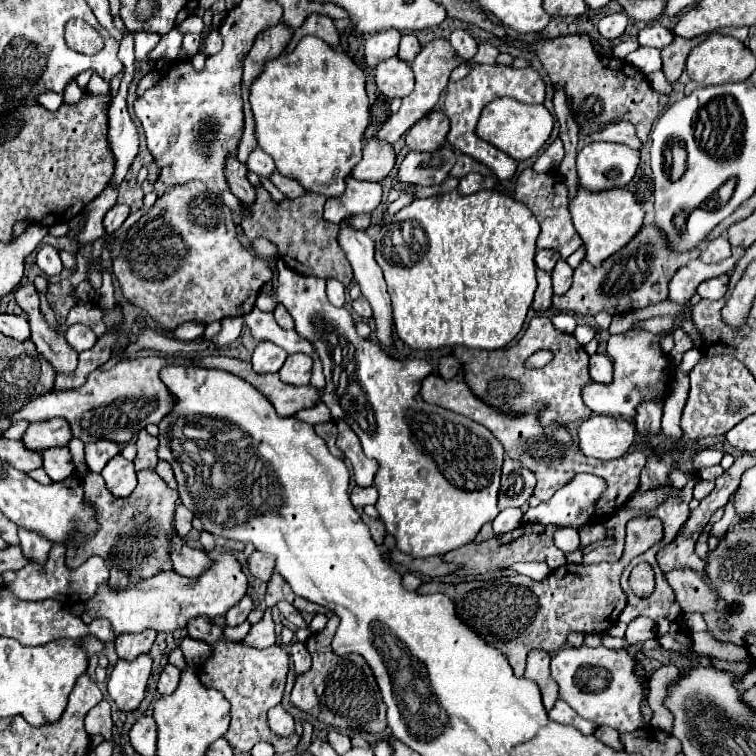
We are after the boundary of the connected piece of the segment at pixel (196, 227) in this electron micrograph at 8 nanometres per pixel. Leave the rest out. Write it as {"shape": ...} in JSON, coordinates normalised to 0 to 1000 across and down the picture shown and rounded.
{"shape":[[[266,239],[231,245],[210,261],[179,298],[173,298],[157,340],[149,343],[149,361],[160,374],[165,396],[192,409],[218,438],[229,438],[247,425],[274,430],[284,422],[327,417],[337,406],[345,380],[361,366],[353,345],[343,343],[313,319],[306,279],[298,274],[292,261],[276,255]]]}

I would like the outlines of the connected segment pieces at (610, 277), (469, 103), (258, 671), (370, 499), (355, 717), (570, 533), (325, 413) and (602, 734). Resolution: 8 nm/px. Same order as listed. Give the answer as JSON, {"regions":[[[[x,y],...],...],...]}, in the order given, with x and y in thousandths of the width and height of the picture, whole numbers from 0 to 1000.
{"regions":[[[[856,295],[840,311],[840,316],[835,316],[819,335],[798,345],[798,351],[784,353],[779,345],[771,345],[761,356],[755,382],[747,390],[731,393],[731,409],[769,417],[790,417],[795,411],[806,417],[821,417],[853,409],[861,401],[874,401],[882,396],[882,377],[890,361],[917,340],[925,340],[925,329],[917,329],[914,335],[890,335],[882,327],[874,306]]],[[[631,86],[610,107],[594,107],[591,118],[589,118],[589,152],[597,160],[597,171],[594,171],[591,187],[602,197],[607,197],[610,202],[634,210],[660,237],[676,237],[679,229],[681,229],[681,224],[684,224],[684,213],[676,210],[673,205],[668,205],[665,200],[660,200],[657,194],[649,194],[649,189],[639,187],[628,176],[636,144],[647,134],[652,134],[657,128],[665,128],[665,126],[679,128],[679,131],[692,134],[692,136],[705,136],[705,139],[708,136],[718,136],[721,134],[721,107],[718,107],[718,102],[705,89],[681,91],[676,86]]],[[[261,816],[247,827],[247,835],[255,845],[274,848],[282,853],[282,869],[263,885],[263,898],[271,909],[292,911],[292,917],[306,930],[306,959],[298,970],[298,978],[303,978],[306,988],[316,993],[332,993],[337,983],[353,980],[364,988],[366,999],[374,999],[377,993],[385,993],[396,983],[396,972],[388,975],[369,975],[364,972],[353,959],[353,940],[372,930],[374,911],[377,911],[377,896],[382,888],[382,866],[369,853],[353,856],[353,858],[337,858],[327,856],[321,851],[308,851],[295,843],[295,835],[279,824],[274,816]]],[[[467,644],[464,649],[464,665],[470,671],[483,671],[483,668],[496,668],[499,663],[499,647],[491,644]]],[[[438,816],[433,829],[422,837],[411,837],[403,848],[406,861],[414,869],[414,880],[403,893],[396,893],[390,901],[390,909],[385,914],[385,933],[406,943],[409,948],[440,959],[446,964],[467,964],[467,967],[483,967],[491,972],[507,970],[512,964],[509,940],[512,933],[504,925],[496,893],[491,890],[491,882],[475,864],[462,864],[456,869],[448,869],[438,858],[438,843],[443,840],[448,827],[448,816]]],[[[742,697],[733,708],[734,721],[741,721],[742,729],[758,730],[767,721],[765,701],[757,697]]],[[[422,530],[422,536],[417,536],[417,538],[411,538],[411,541],[398,541],[398,546],[393,546],[390,549],[393,554],[398,554],[398,557],[403,557],[403,560],[411,560],[411,562],[417,562],[417,560],[430,560],[430,557],[435,557],[438,554],[438,546],[435,546],[435,541],[427,536],[427,530]]],[[[792,962],[792,964],[787,967],[787,975],[790,975],[792,980],[798,980],[800,985],[816,991],[816,993],[824,993],[824,991],[827,991],[824,983],[819,980],[819,967],[813,967],[813,964],[808,964],[808,962]]]]}

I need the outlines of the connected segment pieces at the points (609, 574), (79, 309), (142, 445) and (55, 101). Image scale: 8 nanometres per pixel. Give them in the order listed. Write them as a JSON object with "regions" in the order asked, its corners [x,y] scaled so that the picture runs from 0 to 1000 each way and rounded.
{"regions":[[[[827,734],[815,745],[792,745],[792,747],[745,747],[734,753],[718,769],[705,769],[694,761],[671,761],[647,769],[612,769],[612,771],[570,771],[570,784],[583,782],[602,795],[604,813],[618,824],[634,843],[639,843],[649,856],[660,858],[679,882],[684,896],[694,890],[694,869],[702,858],[718,858],[724,864],[739,861],[750,851],[753,837],[795,837],[806,835],[824,803],[827,803],[827,784],[820,775],[820,763],[829,749]]],[[[124,401],[99,402],[91,411],[86,429],[89,431],[99,427],[115,430],[128,444],[134,444],[142,433],[135,423],[134,411]]],[[[192,567],[184,570],[184,575],[181,575],[181,604],[176,610],[181,623],[189,618],[205,618],[208,615],[208,610],[210,610],[208,599],[205,599],[208,589],[210,589],[208,578],[200,578]]],[[[62,120],[62,123],[52,126],[52,136],[54,136],[57,142],[62,142],[65,147],[73,147],[73,144],[78,144],[78,142],[83,139],[83,128],[81,128],[78,123],[70,123],[70,120]]]]}

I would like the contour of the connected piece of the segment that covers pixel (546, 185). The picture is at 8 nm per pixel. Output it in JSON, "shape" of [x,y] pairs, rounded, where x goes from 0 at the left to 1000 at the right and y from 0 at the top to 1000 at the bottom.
{"shape":[[[702,221],[692,224],[684,234],[679,261],[681,261],[681,266],[697,271],[702,276],[702,282],[710,287],[713,298],[716,298],[716,311],[710,316],[710,329],[731,329],[742,337],[742,343],[750,343],[769,324],[769,313],[758,303],[755,284],[753,284],[753,276],[750,276],[750,247],[745,245],[745,239],[737,229],[713,231]]]}

